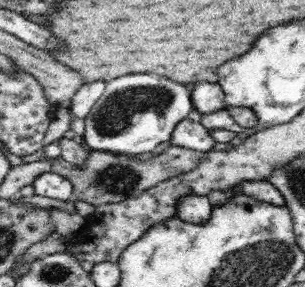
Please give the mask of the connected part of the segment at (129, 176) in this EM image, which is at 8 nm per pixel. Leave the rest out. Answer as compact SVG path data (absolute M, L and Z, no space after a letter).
M170 146L162 155L155 156L151 161L140 163L128 160L124 155L90 151L84 163L78 167L61 156L57 157L52 164L52 172L66 178L72 184L72 199L98 207L138 197L145 189L150 189L161 181L177 177L182 173L189 173L198 168L204 157L204 152Z

